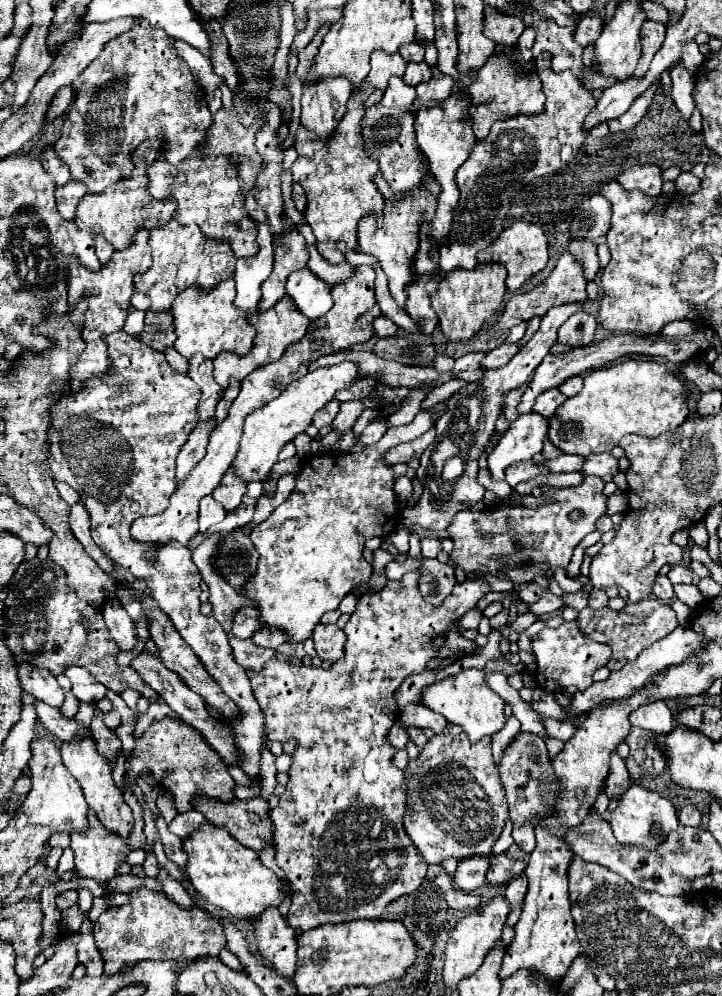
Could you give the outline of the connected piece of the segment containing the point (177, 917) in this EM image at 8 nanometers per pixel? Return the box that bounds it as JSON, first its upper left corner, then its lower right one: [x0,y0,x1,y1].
[94,890,226,976]

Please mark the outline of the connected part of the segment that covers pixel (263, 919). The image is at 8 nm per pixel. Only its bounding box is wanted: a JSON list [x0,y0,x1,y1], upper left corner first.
[252,908,296,980]

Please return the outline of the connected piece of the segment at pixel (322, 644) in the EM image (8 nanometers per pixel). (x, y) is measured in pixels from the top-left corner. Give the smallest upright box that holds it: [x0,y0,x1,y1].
[312,624,346,662]

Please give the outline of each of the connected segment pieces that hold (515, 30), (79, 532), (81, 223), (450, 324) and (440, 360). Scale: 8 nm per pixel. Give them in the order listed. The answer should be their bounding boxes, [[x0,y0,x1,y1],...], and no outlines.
[[484,6,524,46],[70,500,112,572],[74,172,174,250],[430,262,506,342],[432,354,454,372]]

